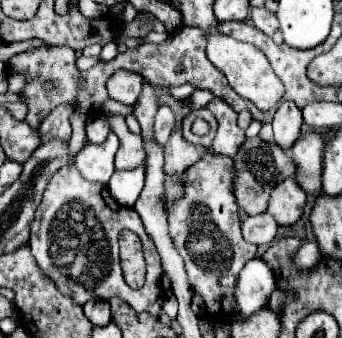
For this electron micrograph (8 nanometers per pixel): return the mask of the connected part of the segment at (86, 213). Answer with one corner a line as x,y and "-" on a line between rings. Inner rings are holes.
66,166
50,178
50,184
36,208
34,222
30,224
30,250
40,270
76,304
84,306
90,298
110,300
118,296
138,314
148,312
156,318
160,316
164,304
164,290
160,286
160,256
152,238
146,234
138,212
134,208
120,206
104,184
86,182
74,166
-
120,230
136,232
144,246
146,282
138,290
130,288
122,276
118,260

